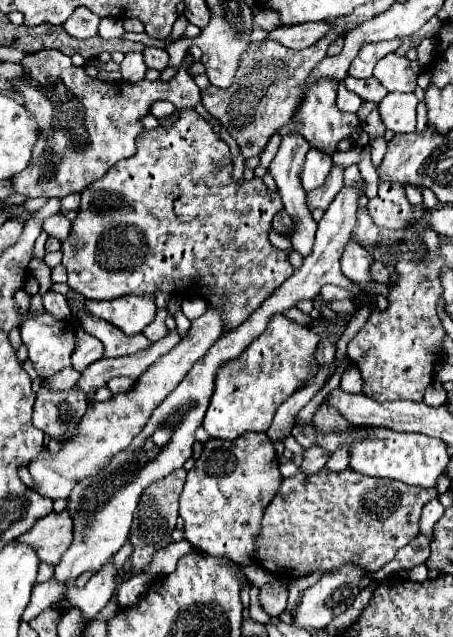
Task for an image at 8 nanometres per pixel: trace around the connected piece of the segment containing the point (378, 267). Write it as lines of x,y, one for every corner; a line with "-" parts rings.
375,261
375,263
373,263
373,267
371,267
371,275
373,275
373,279
375,279
377,283
391,285
391,281
389,281
389,269
387,269
381,261

